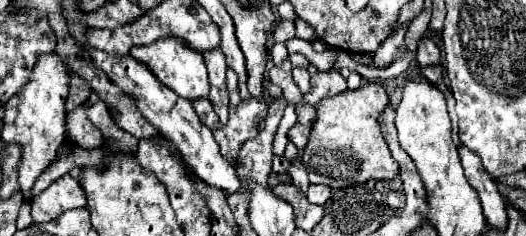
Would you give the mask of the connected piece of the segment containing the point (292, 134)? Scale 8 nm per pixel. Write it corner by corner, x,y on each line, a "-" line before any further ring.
295,124
291,130
289,130
289,140
291,142
295,142
295,146
299,148
299,150
303,150
305,148
305,144
307,144
307,140
309,140
309,132
311,132
311,128
309,126
303,126
303,124

